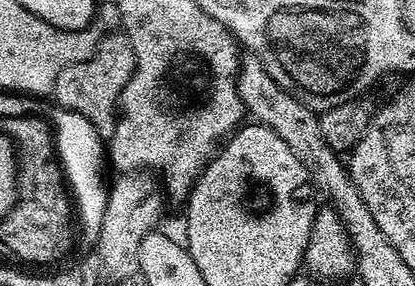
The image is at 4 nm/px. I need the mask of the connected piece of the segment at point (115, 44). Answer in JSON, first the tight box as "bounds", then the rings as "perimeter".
{"bounds":[51,32,135,140],"perimeter":[[[124,32],[108,34],[91,56],[91,60],[69,66],[59,72],[59,80],[55,80],[51,98],[54,98],[53,102],[58,107],[85,116],[98,130],[99,136],[108,140],[113,137],[117,127],[121,93],[127,80],[131,80],[134,68],[135,48],[131,48],[128,36]]]}

